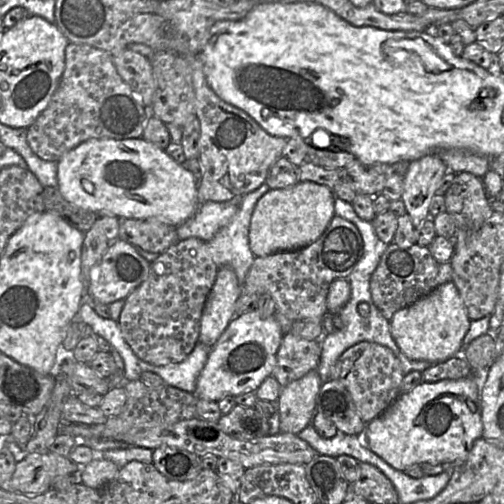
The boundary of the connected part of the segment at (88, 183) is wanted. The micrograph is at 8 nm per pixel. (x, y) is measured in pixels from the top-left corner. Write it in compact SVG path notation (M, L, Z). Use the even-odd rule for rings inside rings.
M143 137L123 140L111 138L91 138L66 152L57 164L58 189L63 197L70 203L94 213L98 211L108 211L117 217L132 219L157 219L173 226L179 226L190 219L201 205L197 196L198 181L193 173L190 172L184 165L178 164L166 153L164 149L148 140L145 140Z

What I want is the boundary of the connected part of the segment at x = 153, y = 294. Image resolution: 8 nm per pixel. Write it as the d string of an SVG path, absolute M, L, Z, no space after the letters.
M193 237L179 240L150 263L147 277L125 299L118 320L124 339L139 359L154 366L165 366L187 358L199 342L200 319L218 269L207 242Z

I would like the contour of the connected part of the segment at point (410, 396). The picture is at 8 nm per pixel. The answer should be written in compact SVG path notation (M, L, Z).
M479 370L459 380L442 380L435 383L422 382L408 393L400 396L365 428L366 446L390 466L404 472L413 465L462 464L474 443L483 437L481 393L489 370Z

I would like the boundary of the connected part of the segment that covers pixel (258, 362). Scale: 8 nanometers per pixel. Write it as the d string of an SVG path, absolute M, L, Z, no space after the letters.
M254 310L250 312L243 313L241 315L235 315L234 318L230 321L229 325L225 329L225 331L222 333L220 338L217 340L217 342L210 348L207 361L205 363L204 368L202 369L196 384L196 392L193 394L196 394L196 396L199 399L209 400L209 401L216 401L218 402L225 396L231 395L231 396L237 396L245 392L255 392L256 389L261 385L261 383L264 381L265 378L272 375L273 369L276 365L276 355L277 351L280 347L282 338L284 333L281 330L281 327L279 323L277 322L275 316L263 316L259 310Z

